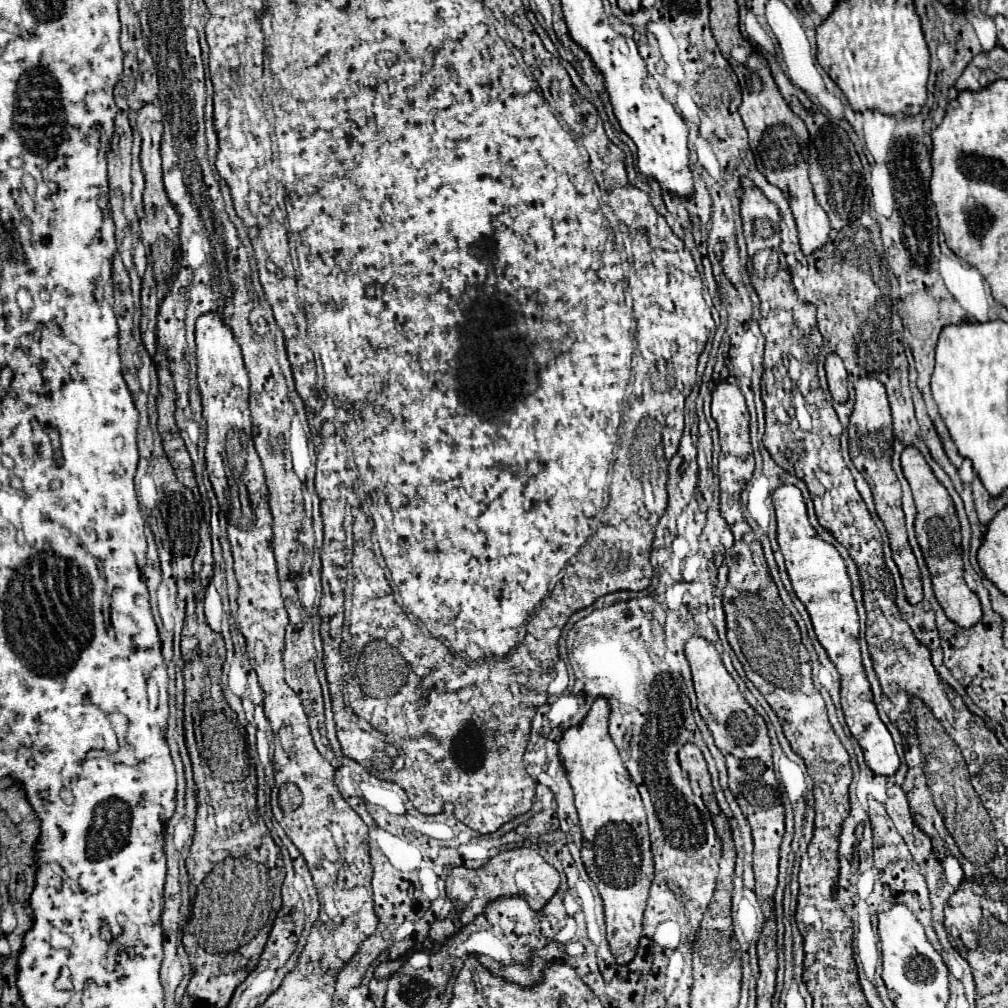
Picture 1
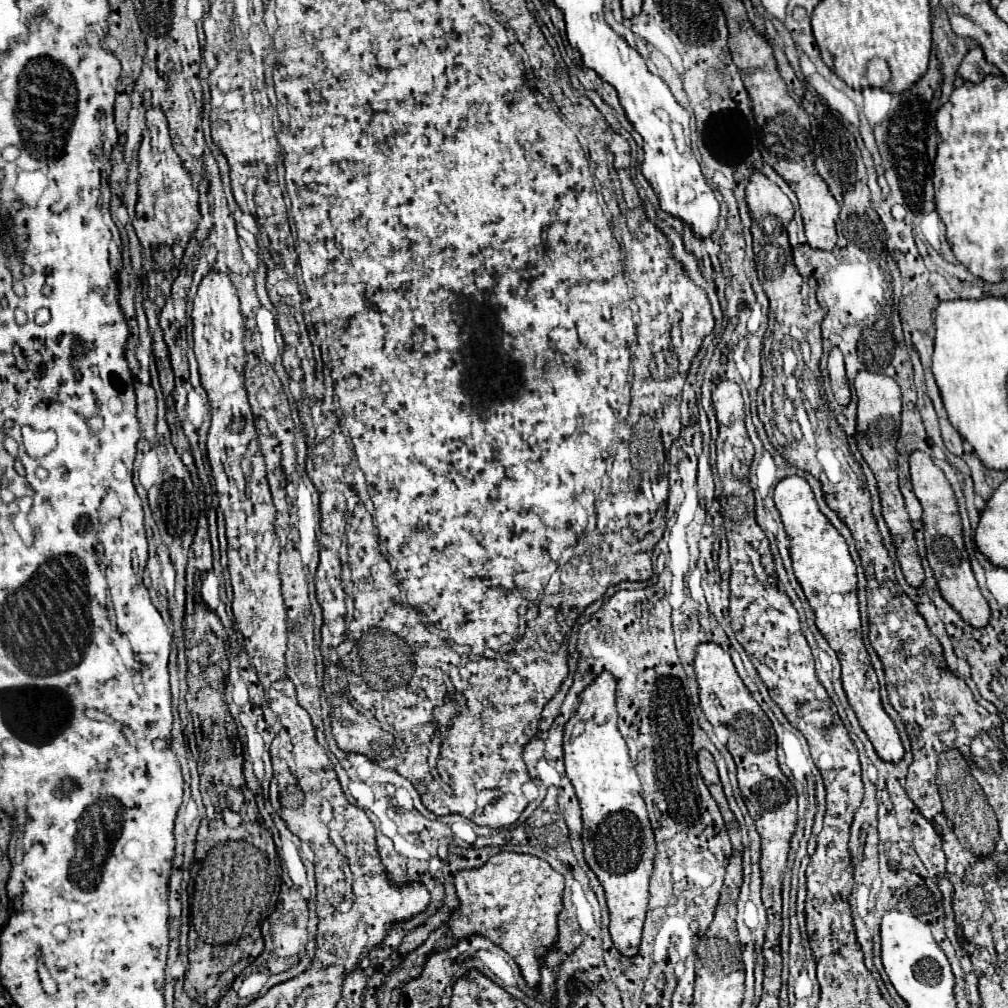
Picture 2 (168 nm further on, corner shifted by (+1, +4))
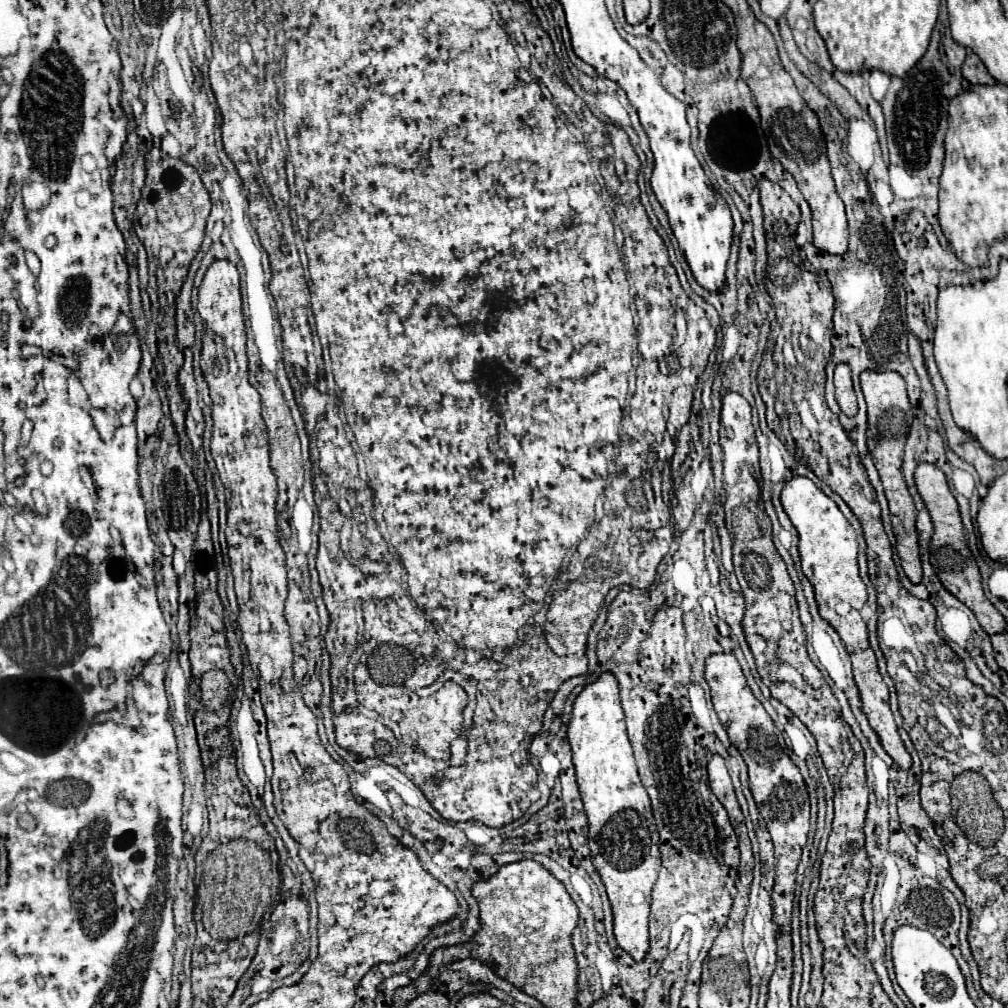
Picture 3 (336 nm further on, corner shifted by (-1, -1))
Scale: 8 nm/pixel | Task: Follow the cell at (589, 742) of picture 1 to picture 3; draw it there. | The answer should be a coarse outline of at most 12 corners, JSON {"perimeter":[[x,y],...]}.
{"perimeter":[[603,673],[567,739],[615,939],[641,961],[661,869],[649,795]]}

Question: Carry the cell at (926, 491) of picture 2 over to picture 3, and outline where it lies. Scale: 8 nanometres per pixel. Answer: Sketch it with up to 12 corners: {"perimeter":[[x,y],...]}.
{"perimeter":[[915,469],[933,521],[931,565],[989,635],[1003,615],[983,595],[959,507],[943,471]]}

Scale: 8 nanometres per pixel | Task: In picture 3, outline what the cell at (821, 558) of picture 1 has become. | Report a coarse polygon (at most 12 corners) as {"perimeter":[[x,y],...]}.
{"perimeter":[[807,477],[781,505],[819,615],[851,657],[863,713],[901,769],[911,755],[859,615],[855,531]]}

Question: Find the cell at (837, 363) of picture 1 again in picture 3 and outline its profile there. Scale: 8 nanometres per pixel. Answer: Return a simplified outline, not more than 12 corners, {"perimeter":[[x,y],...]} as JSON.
{"perimeter":[[835,367],[835,397],[845,415],[857,413],[851,369]]}

